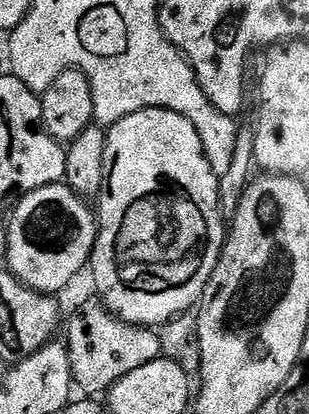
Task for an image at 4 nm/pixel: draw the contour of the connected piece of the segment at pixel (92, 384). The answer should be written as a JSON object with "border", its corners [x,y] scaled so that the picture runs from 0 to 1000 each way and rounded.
{"border":[[[324,727],[275,729],[236,761],[220,761],[223,867],[236,901],[236,930],[252,944],[278,942],[278,954],[327,957],[356,942],[398,908],[424,908],[437,889],[463,889],[463,879],[489,879],[524,862],[518,812],[505,795],[479,787],[440,787],[375,768],[356,749],[343,749]]]}

